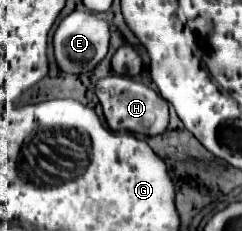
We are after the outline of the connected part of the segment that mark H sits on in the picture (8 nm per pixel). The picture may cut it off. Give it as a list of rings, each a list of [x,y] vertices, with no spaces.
[[[118,74],[100,78],[96,82],[96,96],[104,108],[104,118],[112,130],[122,132],[124,128],[134,134],[154,136],[154,134],[162,134],[168,126],[168,102],[158,92],[154,92],[152,88],[148,88],[146,84],[134,78],[118,76]]]

